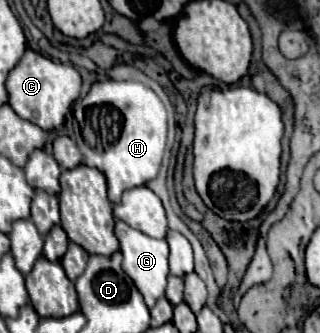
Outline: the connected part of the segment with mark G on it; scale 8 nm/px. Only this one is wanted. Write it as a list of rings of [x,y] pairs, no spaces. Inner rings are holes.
[[[117,220],[115,222],[115,236],[121,242],[121,252],[123,252],[123,268],[127,276],[137,284],[139,292],[145,298],[145,304],[153,308],[157,298],[165,294],[167,286],[167,276],[169,276],[169,266],[167,266],[167,256],[169,256],[169,246],[167,240],[155,240],[151,236],[145,236],[143,232],[127,226],[125,222]]]

